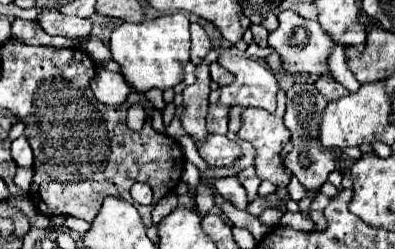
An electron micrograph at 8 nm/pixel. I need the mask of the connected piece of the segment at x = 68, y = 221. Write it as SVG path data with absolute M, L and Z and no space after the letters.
M51 217L51 223L55 225L61 225L63 229L71 229L71 231L77 231L77 233L85 233L85 229L89 227L87 221L83 219L77 219L77 217Z

